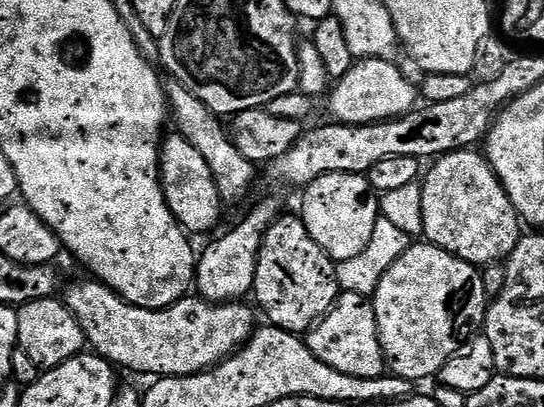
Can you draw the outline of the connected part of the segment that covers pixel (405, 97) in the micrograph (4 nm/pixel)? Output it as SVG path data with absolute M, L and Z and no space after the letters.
M365 58L355 62L348 75L341 77L329 92L330 111L337 122L346 125L370 125L402 117L417 106L418 89L391 60Z

